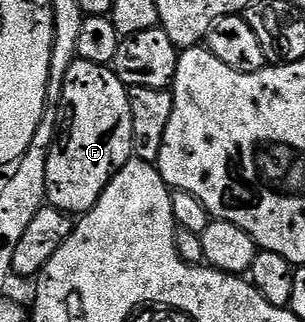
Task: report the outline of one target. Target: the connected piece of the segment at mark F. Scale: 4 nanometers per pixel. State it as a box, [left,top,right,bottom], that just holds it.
[46,58,133,216]

